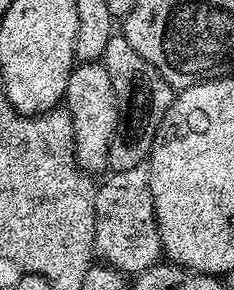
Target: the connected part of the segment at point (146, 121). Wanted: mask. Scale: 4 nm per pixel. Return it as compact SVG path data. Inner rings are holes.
M122 34L111 35L101 63L109 74L109 82L113 86L117 102L117 130L115 139L109 146L107 166L111 172L133 170L133 166L144 163L150 157L155 135L161 126L161 118L165 118L177 92L169 82L165 82L157 69L145 62L145 58L141 58L141 54L133 50L133 46L129 46Z

